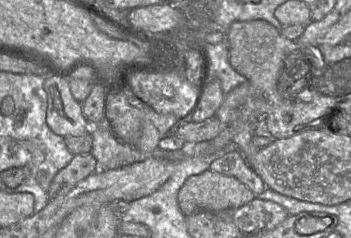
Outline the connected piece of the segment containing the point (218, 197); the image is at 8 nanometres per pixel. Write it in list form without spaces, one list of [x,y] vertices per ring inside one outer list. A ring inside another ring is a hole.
[[[211,169],[190,176],[178,192],[178,204],[185,216],[200,210],[221,211],[239,208],[255,194],[232,176]]]

